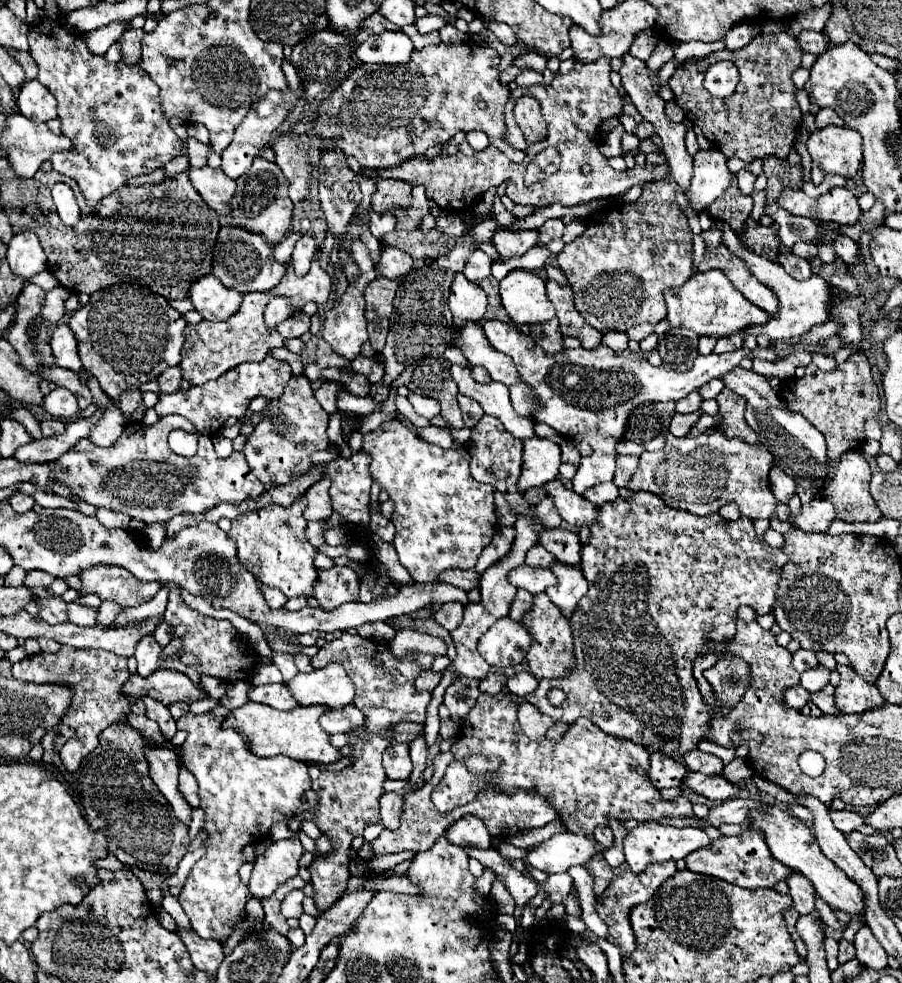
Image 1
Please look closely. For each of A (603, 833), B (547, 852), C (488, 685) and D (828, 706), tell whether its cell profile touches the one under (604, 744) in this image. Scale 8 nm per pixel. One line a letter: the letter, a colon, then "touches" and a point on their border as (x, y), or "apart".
A: touches (596, 825)
B: touches (579, 832)
C: touches (490, 694)
D: apart

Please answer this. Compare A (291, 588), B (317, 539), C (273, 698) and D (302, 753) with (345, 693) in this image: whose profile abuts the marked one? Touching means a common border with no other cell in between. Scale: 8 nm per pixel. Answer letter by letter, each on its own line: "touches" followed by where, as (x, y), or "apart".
A: apart
B: apart
C: touches (290, 693)
D: touches (313, 704)

